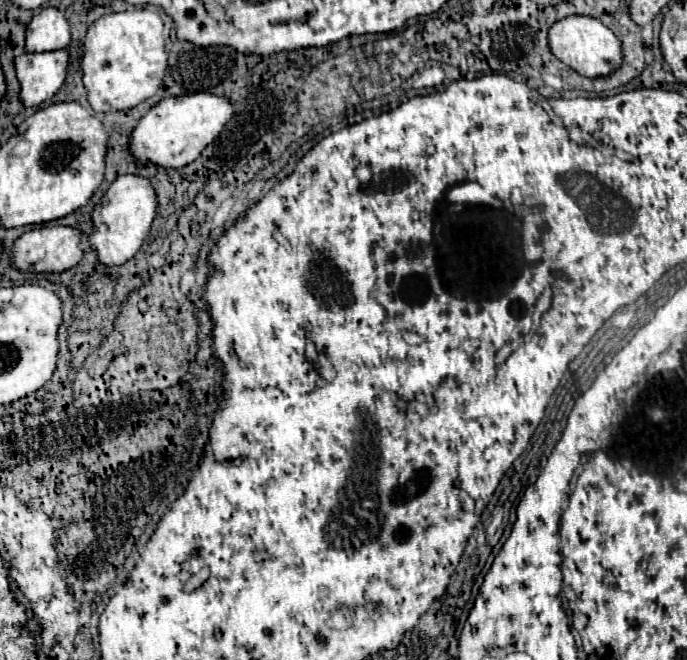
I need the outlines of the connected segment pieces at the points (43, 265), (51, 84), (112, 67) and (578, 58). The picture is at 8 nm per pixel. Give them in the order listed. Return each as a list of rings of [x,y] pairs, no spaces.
[[[72,226],[36,228],[36,230],[22,234],[14,242],[12,262],[18,270],[24,270],[24,272],[62,272],[62,270],[76,266],[82,260],[84,250],[80,246],[80,240],[82,240],[82,232]]]
[[[52,50],[40,54],[22,54],[16,58],[16,74],[20,80],[20,98],[24,106],[40,106],[50,100],[66,80],[70,52]]]
[[[148,8],[106,14],[88,28],[82,70],[88,102],[96,112],[130,110],[156,94],[164,82],[168,66],[168,52],[162,32],[162,18]]]
[[[566,16],[552,26],[548,36],[552,54],[586,78],[602,78],[614,74],[622,66],[622,44],[616,34],[592,16]]]

